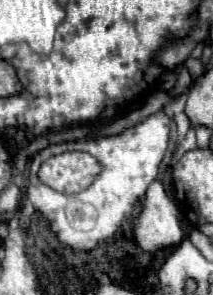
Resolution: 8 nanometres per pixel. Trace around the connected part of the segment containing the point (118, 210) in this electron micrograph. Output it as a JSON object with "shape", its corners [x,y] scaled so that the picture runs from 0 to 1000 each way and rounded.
{"shape":[[[737,376],[728,390],[700,390],[681,410],[587,437],[559,458],[521,464],[474,464],[455,478],[408,478],[399,492],[286,492],[268,512],[408,512],[437,525],[465,559],[474,586],[446,600],[437,627],[362,661],[371,681],[343,695],[333,668],[305,668],[239,634],[202,627],[174,600],[192,546],[146,546],[146,580],[136,580],[136,634],[127,634],[127,681],[155,695],[164,715],[192,715],[202,736],[239,749],[239,776],[268,790],[268,810],[296,831],[324,831],[333,844],[371,851],[418,851],[437,844],[465,817],[502,810],[512,797],[549,790],[577,742],[615,729],[634,688],[681,668],[690,634],[728,614],[746,586],[746,553],[775,532],[784,492],[793,492],[793,458],[803,458],[803,403],[775,390],[775,376]]]}

